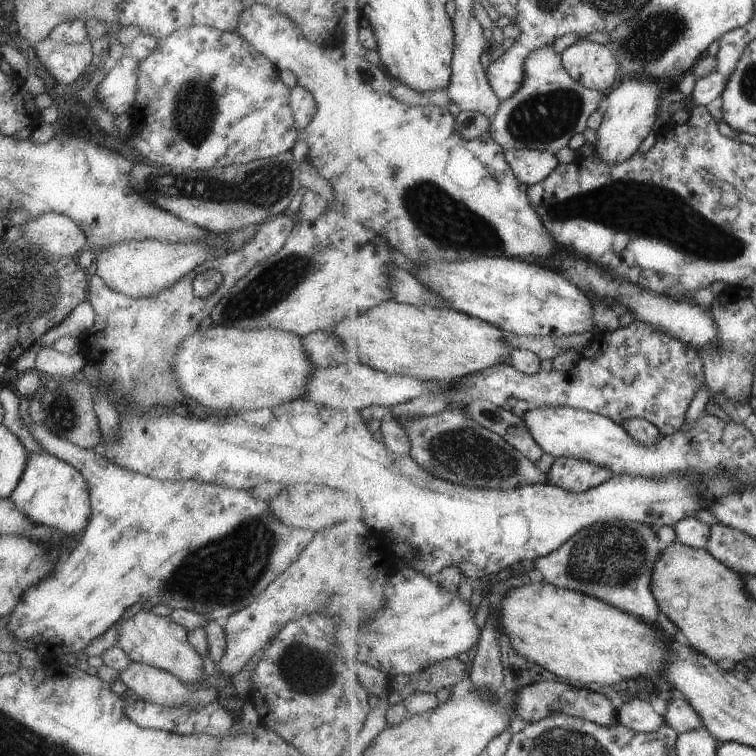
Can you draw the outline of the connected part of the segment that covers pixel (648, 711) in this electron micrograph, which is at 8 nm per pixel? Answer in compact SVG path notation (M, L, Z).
M637 697L618 707L618 722L638 733L659 731L667 723L648 700Z

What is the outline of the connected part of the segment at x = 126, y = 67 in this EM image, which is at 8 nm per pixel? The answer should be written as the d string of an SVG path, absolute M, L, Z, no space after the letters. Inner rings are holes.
M131 56L121 57L112 64L96 86L96 97L115 116L129 115L132 110L137 90L138 62Z

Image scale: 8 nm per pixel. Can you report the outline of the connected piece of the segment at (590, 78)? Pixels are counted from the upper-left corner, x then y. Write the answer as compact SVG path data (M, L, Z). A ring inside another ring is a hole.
M582 39L567 47L561 55L569 74L588 89L607 94L617 82L620 62L609 44Z

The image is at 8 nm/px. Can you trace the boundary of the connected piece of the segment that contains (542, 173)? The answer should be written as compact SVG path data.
M539 149L506 151L506 159L522 184L534 185L545 180L559 166L554 152Z

